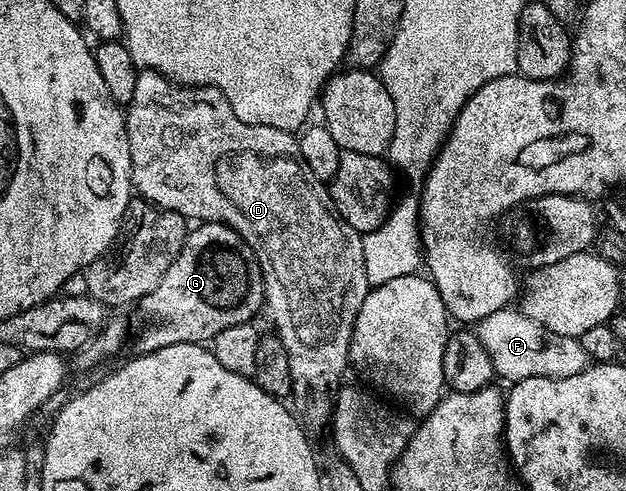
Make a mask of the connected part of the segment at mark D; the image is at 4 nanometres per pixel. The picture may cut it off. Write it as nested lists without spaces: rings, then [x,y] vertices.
[[[142,70],[135,81],[135,93],[127,105],[125,111],[125,128],[127,129],[127,141],[131,149],[131,169],[133,170],[133,186],[136,194],[145,202],[153,204],[154,207],[162,207],[165,211],[174,211],[185,216],[189,221],[204,221],[207,223],[222,223],[235,233],[239,233],[241,240],[245,242],[257,259],[257,264],[261,270],[261,276],[265,282],[265,307],[267,315],[273,318],[272,330],[278,339],[283,341],[283,345],[289,354],[289,364],[291,365],[291,377],[293,378],[293,395],[301,398],[298,401],[296,410],[299,412],[299,419],[306,428],[321,427],[330,422],[333,410],[333,399],[325,394],[336,388],[342,382],[341,374],[349,367],[349,342],[351,333],[355,325],[355,317],[371,290],[367,281],[367,273],[363,269],[363,245],[361,235],[347,221],[343,221],[341,216],[333,207],[333,201],[329,198],[329,188],[322,180],[307,169],[307,165],[301,156],[301,144],[288,131],[271,129],[267,125],[247,125],[235,117],[235,109],[227,101],[223,93],[214,87],[183,87],[180,83],[173,83],[169,79],[164,79],[157,71]]]

